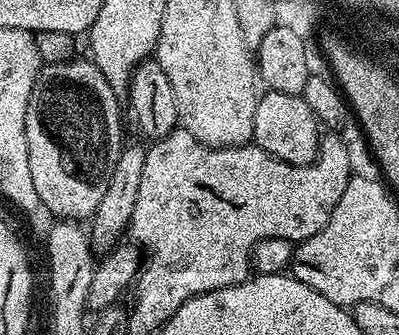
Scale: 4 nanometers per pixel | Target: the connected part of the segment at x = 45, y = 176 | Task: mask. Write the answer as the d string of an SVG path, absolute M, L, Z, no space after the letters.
M73 57L65 63L49 63L41 70L32 90L26 109L26 145L30 161L30 177L34 177L34 189L38 189L41 208L56 215L60 221L88 221L98 209L98 201L110 185L110 173L120 156L121 100L110 89L110 81L93 63L91 58Z

